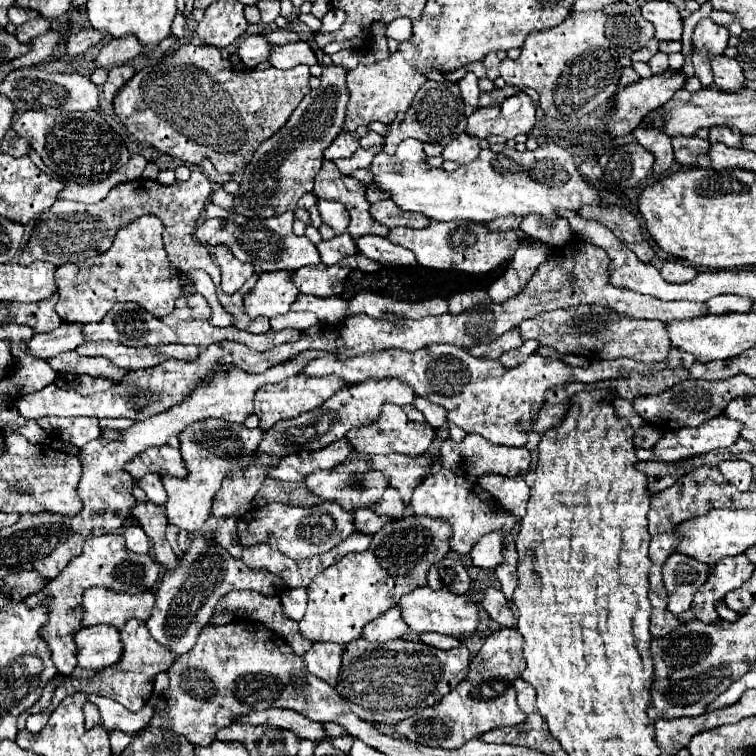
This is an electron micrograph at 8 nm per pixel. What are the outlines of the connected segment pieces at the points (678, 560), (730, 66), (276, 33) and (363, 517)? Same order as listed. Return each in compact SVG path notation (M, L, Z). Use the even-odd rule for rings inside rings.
M676 553L664 563L664 585L668 589L668 609L680 615L690 609L694 593L706 583L710 565L700 563L688 555Z
M710 55L712 71L714 71L714 83L724 91L736 91L744 87L744 73L736 59L730 59L726 55Z
M262 29L262 31L258 31L258 33L260 33L260 35L264 35L264 37L268 39L268 43L274 43L274 45L298 41L298 35L296 35L296 33L292 33L292 31L286 31L286 29L274 29L274 31Z
M356 509L354 515L356 515L356 531L368 533L368 535L378 533L388 521L392 521L392 517L376 515L372 509Z

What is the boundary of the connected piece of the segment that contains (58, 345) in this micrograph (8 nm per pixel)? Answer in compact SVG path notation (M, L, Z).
M62 323L54 331L34 335L28 345L28 351L32 351L32 355L36 355L40 359L50 359L52 355L58 355L64 351L74 351L82 343L86 343L82 325L80 323Z

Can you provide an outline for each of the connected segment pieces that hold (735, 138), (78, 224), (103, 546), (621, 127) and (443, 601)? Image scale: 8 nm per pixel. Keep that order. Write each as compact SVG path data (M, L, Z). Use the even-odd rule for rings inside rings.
M712 127L710 135L708 135L710 143L718 141L728 147L740 147L740 139L742 139L742 135L734 127Z
M194 169L192 177L188 181L176 181L174 185L160 185L158 181L148 181L148 179L120 183L106 195L106 199L102 199L94 205L82 205L82 203L74 203L74 201L56 201L36 221L32 237L30 237L28 245L24 247L18 263L30 265L34 261L48 261L54 265L62 265L62 263L86 261L90 257L96 257L96 255L108 251L118 229L126 227L128 223L132 223L134 219L138 219L142 215L152 213L164 225L162 237L164 237L164 247L168 251L170 263L178 271L204 269L212 277L214 285L218 287L220 305L236 317L236 321L238 321L236 327L246 329L250 333L266 333L266 331L270 331L268 319L266 317L248 319L243 305L244 295L255 286L259 274L254 273L236 293L227 295L220 289L220 269L214 265L208 249L204 245L196 243L196 237L194 237L196 221L198 221L200 213L204 211L204 207L210 199L210 193L212 193L210 179L200 169Z
M100 535L96 539L88 539L88 543L84 543L82 555L72 559L72 563L68 563L68 567L64 567L56 579L48 581L42 591L24 599L30 605L44 603L50 609L48 623L44 627L44 639L50 645L52 659L60 675L70 675L70 671L76 667L74 633L82 629L82 593L90 587L106 587L120 593L148 591L158 581L158 573L158 563L150 555L136 555L128 551L122 535Z
M668 69L660 75L652 75L650 79L638 79L636 83L620 89L616 95L616 111L612 111L612 123L608 123L608 131L616 137L632 133L648 113L656 111L666 101L670 101L674 93L684 87L684 83L686 83L686 73L682 69Z
M418 587L418 591L412 591L400 599L402 605L402 617L408 623L408 627L416 633L422 631L436 631L450 635L454 639L472 637L478 629L478 603L472 595L454 595L450 591L434 591L430 587Z

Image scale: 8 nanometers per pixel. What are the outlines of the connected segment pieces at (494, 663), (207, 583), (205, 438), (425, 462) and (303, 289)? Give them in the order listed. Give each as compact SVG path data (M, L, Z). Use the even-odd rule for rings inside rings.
M500 629L494 635L490 635L484 641L480 653L472 659L466 679L458 683L434 707L428 707L412 715L410 719L396 723L398 735L424 743L428 747L458 749L466 741L476 739L496 727L524 723L526 713L518 707L514 691L514 679L518 679L526 669L522 647L524 647L524 637L516 629Z
M194 535L178 567L164 573L146 627L158 643L168 647L174 655L182 655L192 649L202 627L214 615L216 605L234 589L252 589L264 595L282 595L286 585L280 577L272 575L270 571L246 567L240 559L234 559L224 547L220 547L212 537ZM264 579L266 579L266 589L264 589Z
M204 419L188 425L180 435L180 453L186 463L188 475L184 479L176 477L164 477L164 487L168 491L168 521L180 529L186 529L188 533L200 531L204 521L210 517L210 507L216 491L220 489L220 483L224 475L232 475L232 471L242 471L252 463L254 449L258 447L262 439L260 429L248 429L244 425L236 423L224 423L222 419Z
M428 451L420 457L410 457L410 455L400 455L400 453L392 453L392 455L371 455L372 466L374 469L380 469L382 473L386 473L389 477L389 485L396 488L404 505L408 505L412 491L418 483L422 483L426 477L432 475L430 467L434 465L434 455Z
M356 253L352 257L342 259L338 265L318 263L318 265L302 267L294 275L294 285L298 287L300 293L308 293L308 295L316 295L316 297L342 295L346 277L352 273L352 269L364 271L364 273L374 273L380 269L380 263Z

